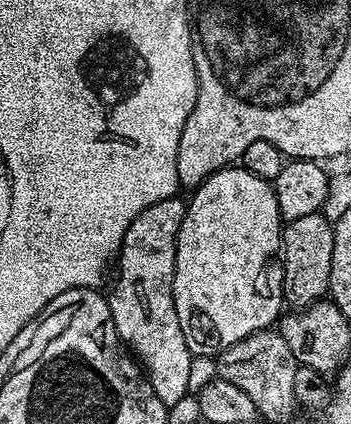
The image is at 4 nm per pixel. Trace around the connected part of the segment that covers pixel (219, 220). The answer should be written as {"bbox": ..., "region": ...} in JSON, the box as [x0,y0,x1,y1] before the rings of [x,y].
{"bbox":[173,166,285,357],"region":[[[228,166],[206,176],[199,187],[190,193],[191,200],[186,201],[185,218],[181,222],[181,230],[177,234],[177,258],[175,259],[175,277],[173,278],[173,302],[177,310],[177,318],[181,322],[181,334],[185,334],[185,346],[189,346],[192,357],[218,357],[220,352],[229,346],[249,338],[255,332],[270,329],[278,321],[285,308],[283,294],[283,261],[281,259],[281,219],[278,214],[277,198],[268,181],[257,178],[247,168]]]}

